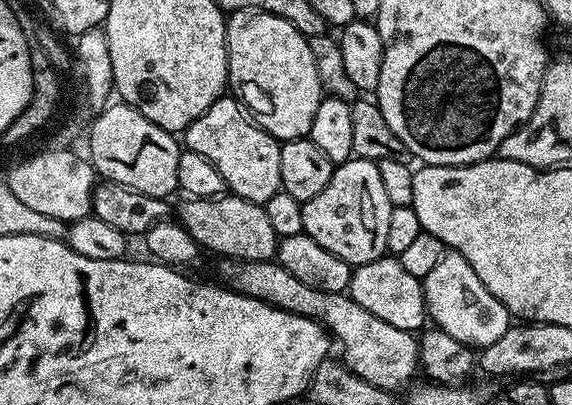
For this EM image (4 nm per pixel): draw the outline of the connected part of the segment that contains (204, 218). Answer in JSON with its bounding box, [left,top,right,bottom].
[177,195,281,261]

